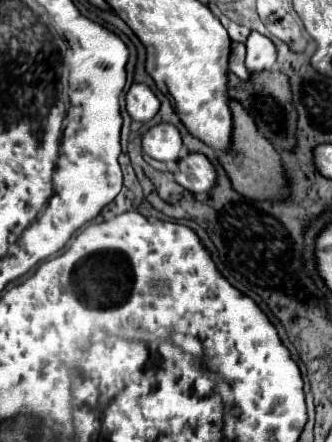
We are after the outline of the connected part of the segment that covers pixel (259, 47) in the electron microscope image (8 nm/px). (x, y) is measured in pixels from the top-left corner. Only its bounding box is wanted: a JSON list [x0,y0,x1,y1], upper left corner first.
[245,31,277,71]

